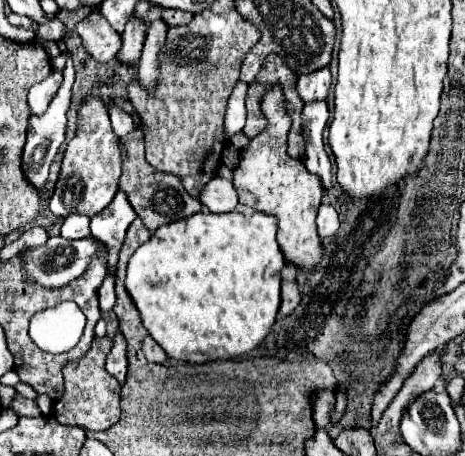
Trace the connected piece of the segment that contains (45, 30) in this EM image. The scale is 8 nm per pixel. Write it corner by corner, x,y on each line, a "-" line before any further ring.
52,18
48,22
48,26
38,26
38,36
44,38
44,40
66,40
68,38
68,30
66,30
66,24
62,24
58,18

